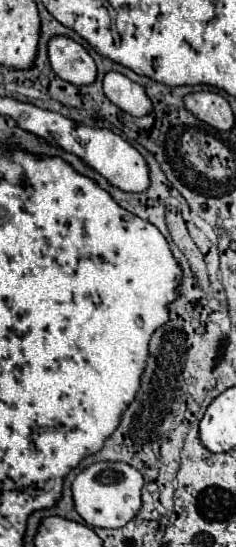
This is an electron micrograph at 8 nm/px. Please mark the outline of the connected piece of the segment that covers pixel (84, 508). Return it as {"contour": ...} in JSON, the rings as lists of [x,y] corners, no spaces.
{"contour":[[[94,463],[80,475],[76,475],[72,483],[76,511],[90,527],[124,527],[128,521],[136,517],[136,513],[142,507],[142,485],[142,473],[128,463]]]}

